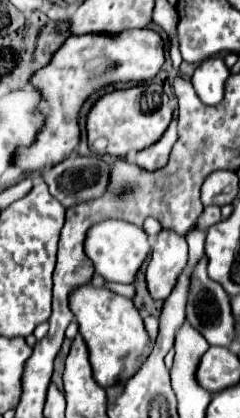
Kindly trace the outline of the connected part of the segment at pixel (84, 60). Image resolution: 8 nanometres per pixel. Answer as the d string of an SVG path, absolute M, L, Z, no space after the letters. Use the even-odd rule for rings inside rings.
M129 29L119 35L71 35L53 55L51 63L31 77L31 83L43 91L43 103L39 103L39 111L47 115L47 123L37 135L35 147L19 151L19 167L37 171L69 157L79 143L77 113L83 101L103 85L153 79L161 71L163 63L163 37L153 29Z

